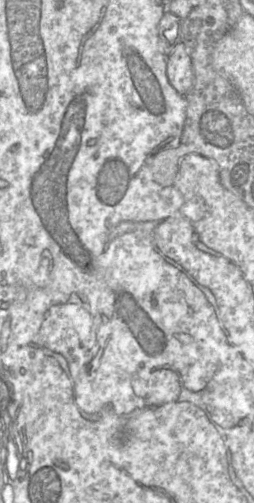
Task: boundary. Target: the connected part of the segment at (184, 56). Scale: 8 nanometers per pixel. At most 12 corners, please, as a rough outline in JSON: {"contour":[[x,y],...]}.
{"contour":[[180,42],[166,60],[170,84],[185,96],[194,84],[192,62]]}

